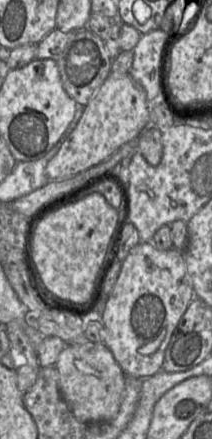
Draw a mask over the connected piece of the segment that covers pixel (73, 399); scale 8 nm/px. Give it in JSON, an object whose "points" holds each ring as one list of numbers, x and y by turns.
{"points":[[83,340,67,344,60,353,55,368,62,397,78,420,102,423,117,416,124,394,126,375,103,342]]}

